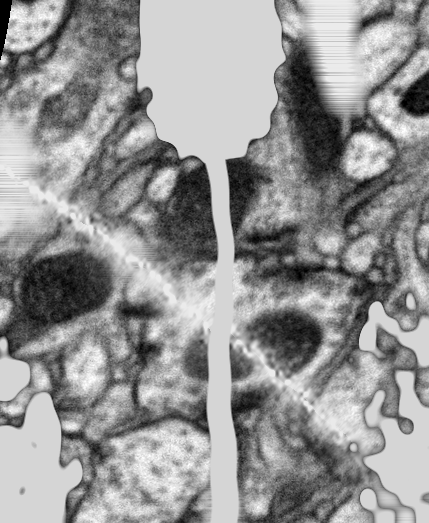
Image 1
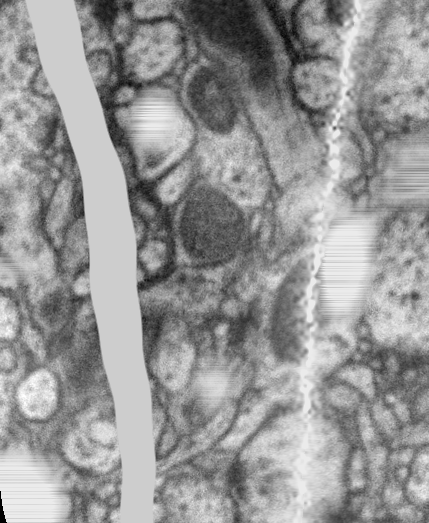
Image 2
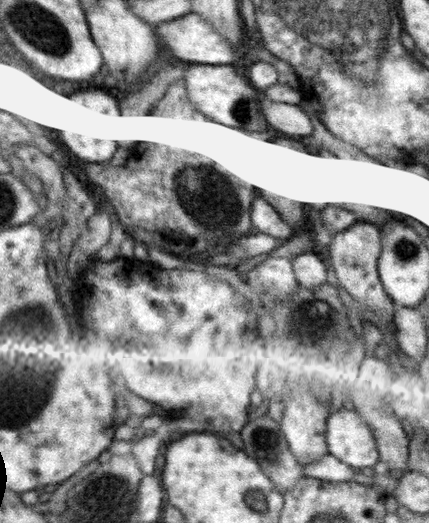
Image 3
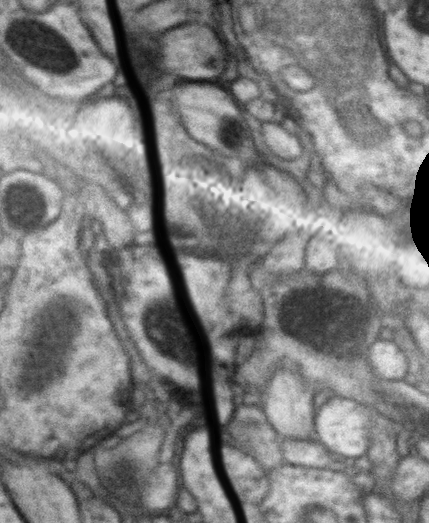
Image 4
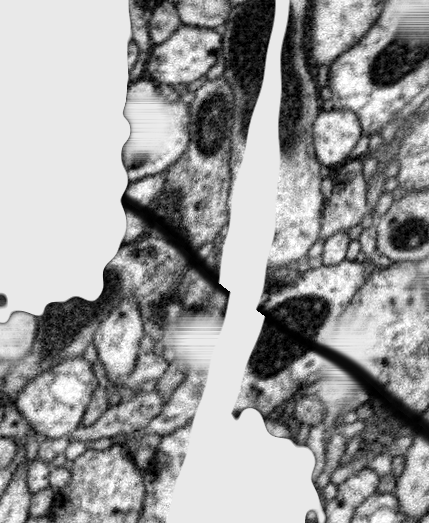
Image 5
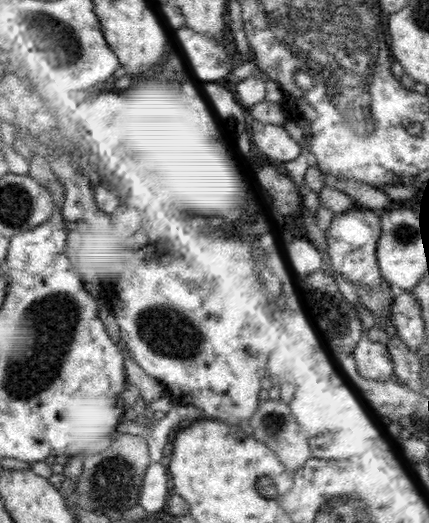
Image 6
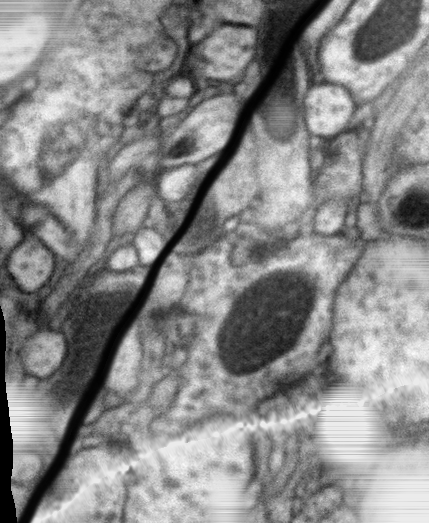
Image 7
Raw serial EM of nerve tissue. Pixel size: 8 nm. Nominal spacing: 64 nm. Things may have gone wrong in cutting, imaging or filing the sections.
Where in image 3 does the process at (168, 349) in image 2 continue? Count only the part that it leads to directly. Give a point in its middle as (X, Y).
(304, 424)

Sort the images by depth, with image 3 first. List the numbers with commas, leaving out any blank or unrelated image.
3, 6, 4, 1, 7, 5, 2

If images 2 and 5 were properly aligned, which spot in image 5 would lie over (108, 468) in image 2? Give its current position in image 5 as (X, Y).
(61, 428)

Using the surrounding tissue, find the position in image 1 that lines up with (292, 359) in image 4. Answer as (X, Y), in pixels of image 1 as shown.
(87, 330)

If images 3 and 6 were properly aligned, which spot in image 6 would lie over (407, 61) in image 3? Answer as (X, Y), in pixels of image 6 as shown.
(395, 87)

